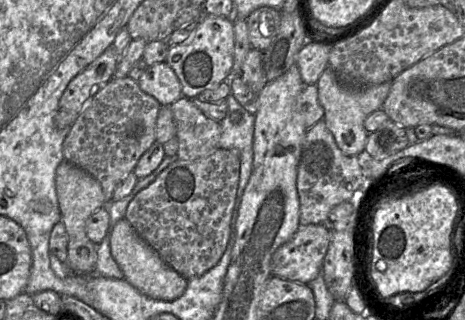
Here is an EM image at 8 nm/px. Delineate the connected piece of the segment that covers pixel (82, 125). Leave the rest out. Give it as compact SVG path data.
M112 78L91 98L78 114L63 142L64 160L83 169L101 184L107 204L117 185L133 170L140 157L156 142L156 122L161 104L129 78Z

